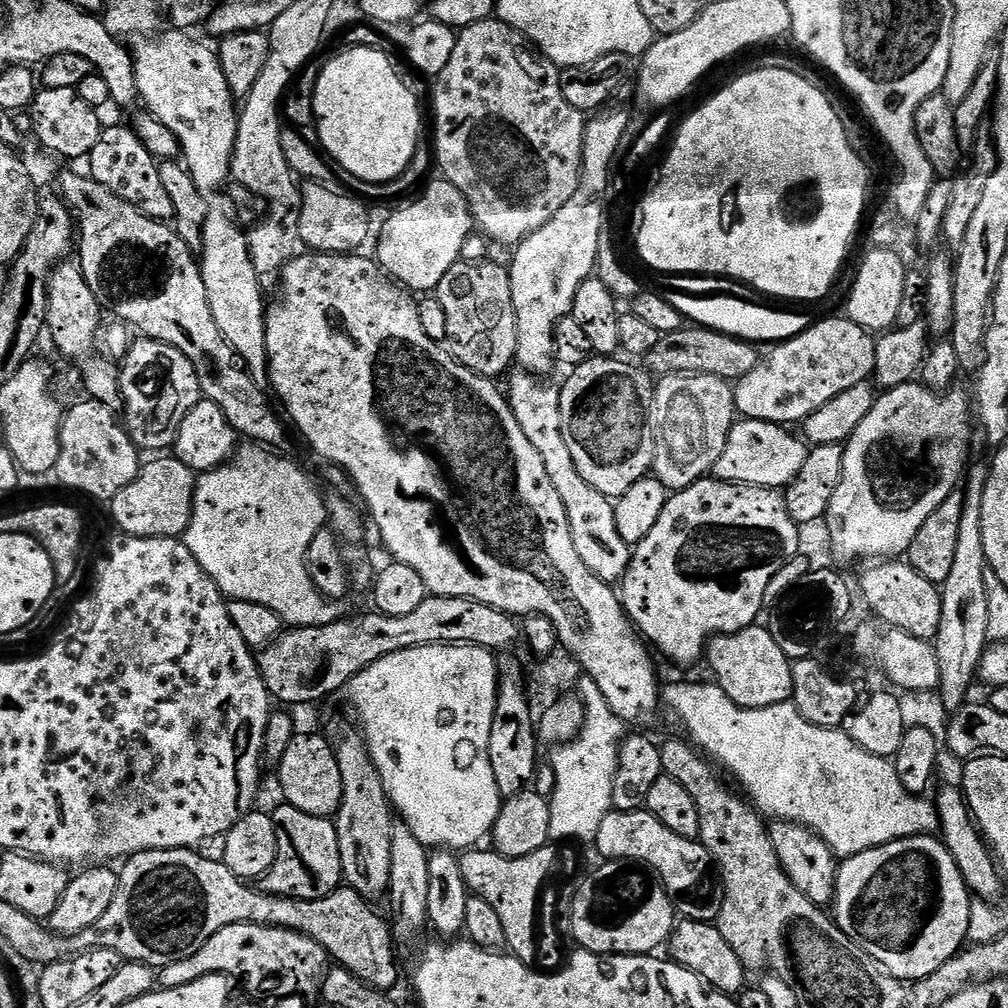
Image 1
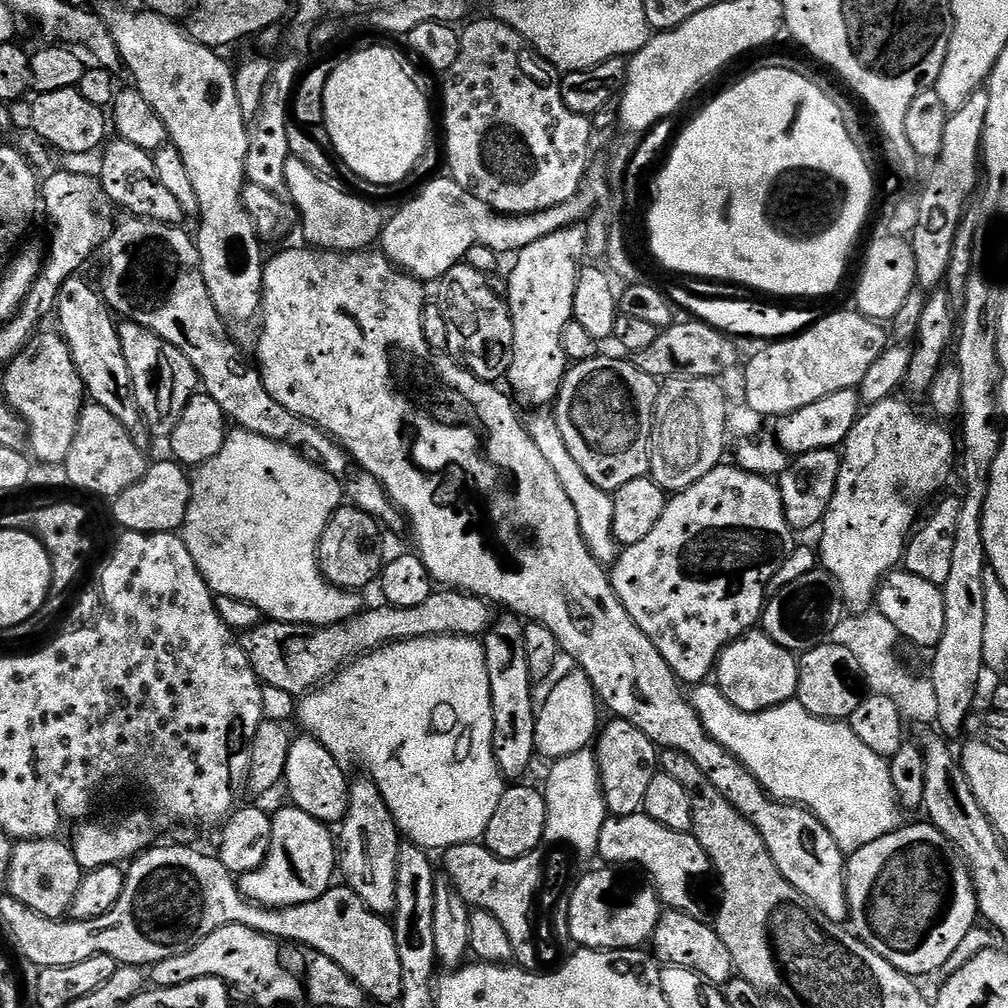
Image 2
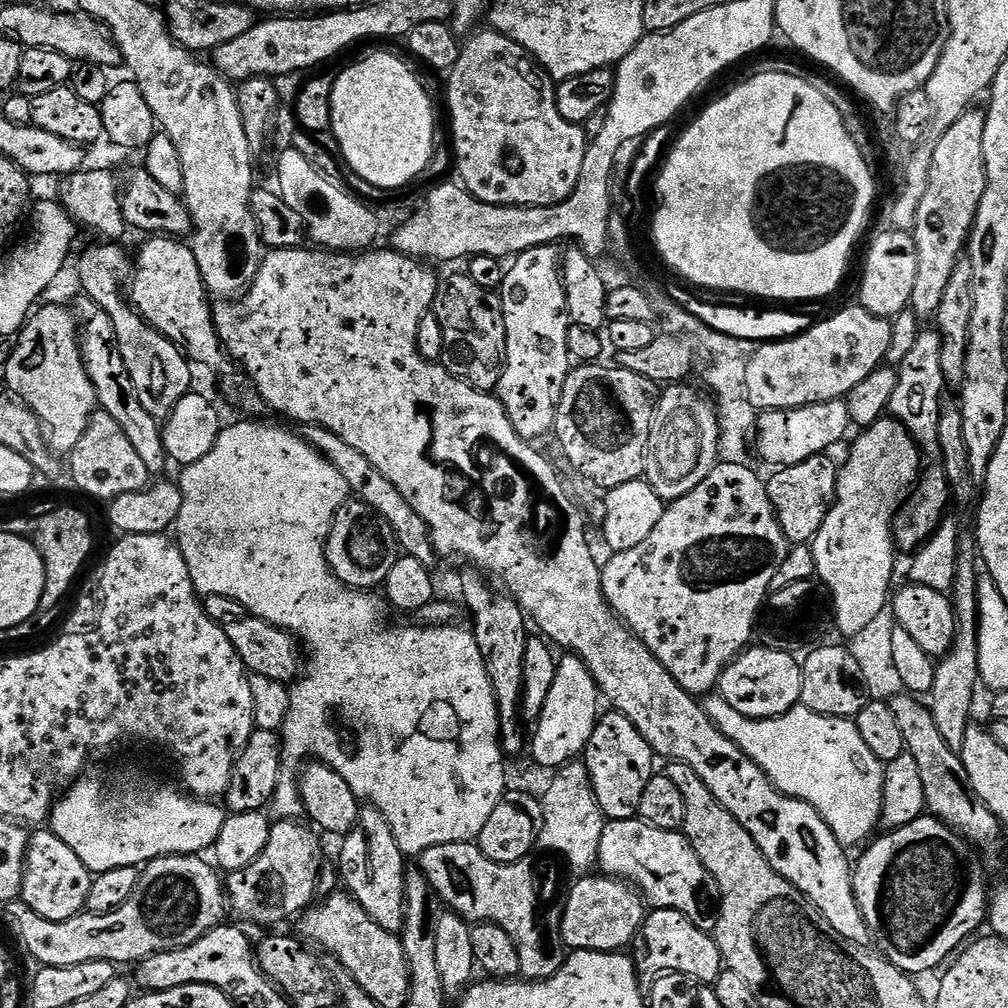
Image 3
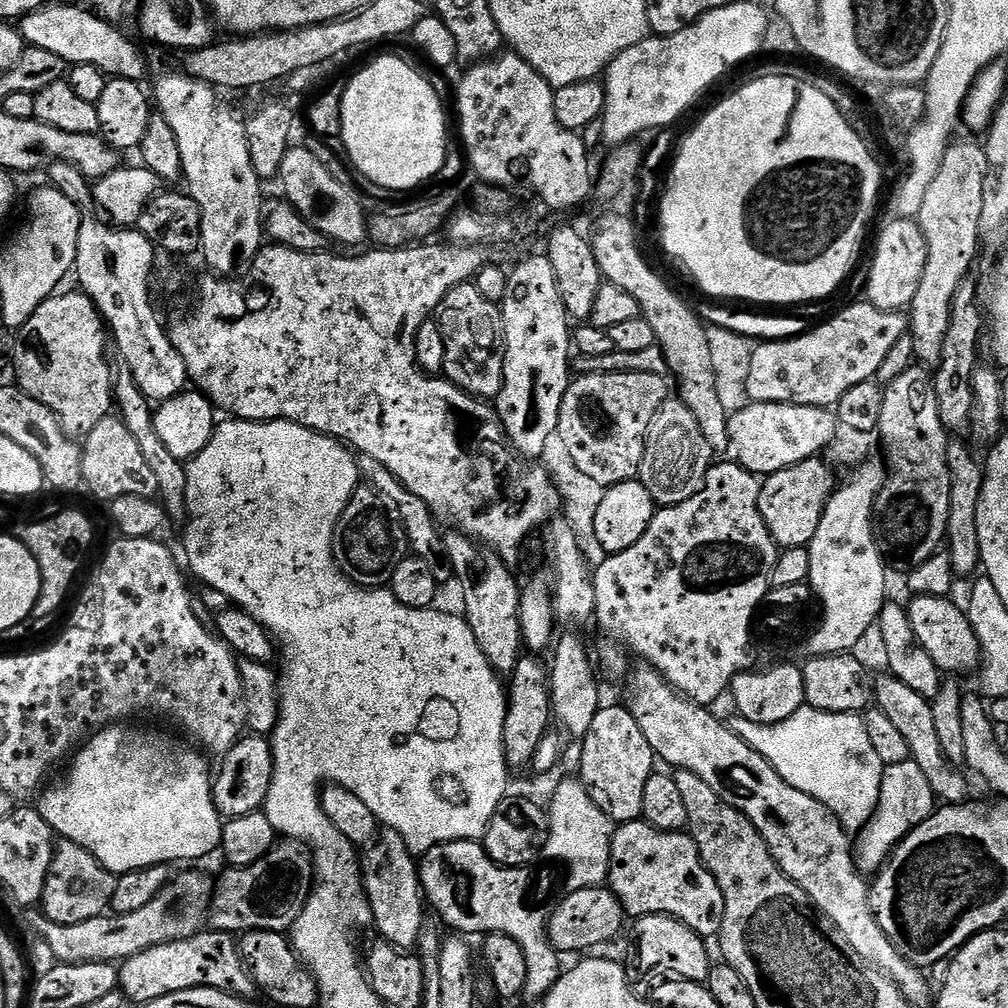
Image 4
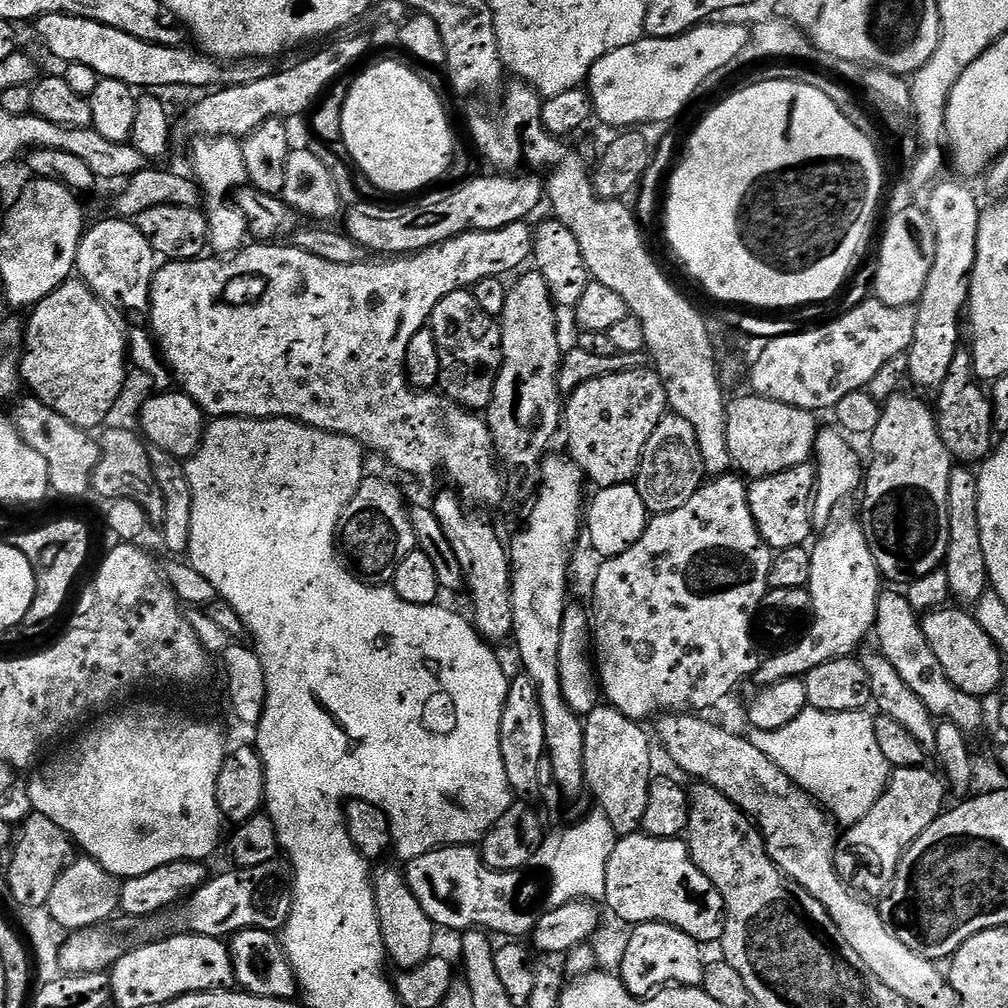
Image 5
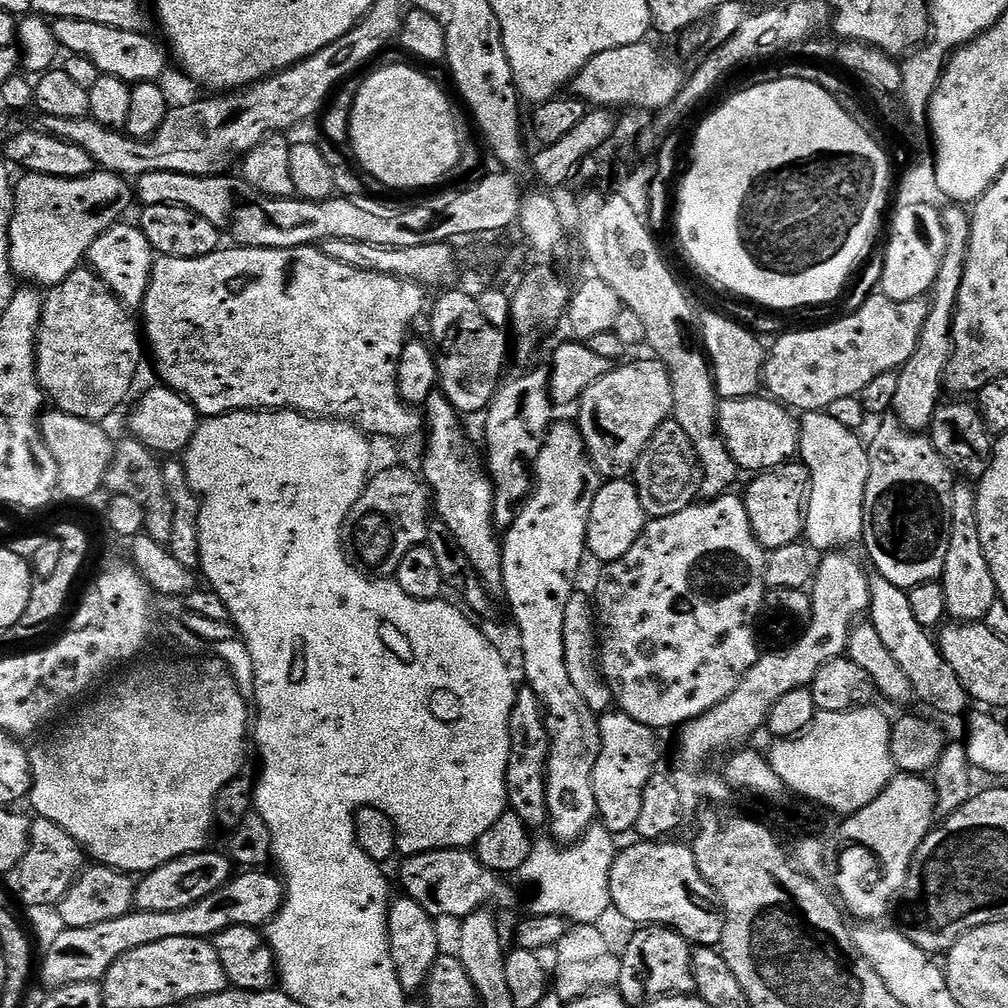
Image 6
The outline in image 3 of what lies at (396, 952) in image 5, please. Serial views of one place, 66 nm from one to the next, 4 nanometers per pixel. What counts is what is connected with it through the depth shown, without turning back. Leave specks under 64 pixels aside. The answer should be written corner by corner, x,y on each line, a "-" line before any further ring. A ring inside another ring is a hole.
364,806
360,809
360,821
352,831
343,837
340,848
340,872
344,878
343,887
360,903
362,910
382,926
382,930
403,933
406,914
406,857
394,838
394,830
390,822
386,822
386,814
376,808

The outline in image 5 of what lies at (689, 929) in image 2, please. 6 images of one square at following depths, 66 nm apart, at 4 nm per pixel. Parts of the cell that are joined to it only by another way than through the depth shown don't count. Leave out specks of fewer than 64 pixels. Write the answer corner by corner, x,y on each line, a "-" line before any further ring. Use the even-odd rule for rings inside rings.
662,922
637,924
631,929
624,956
618,961
618,975
632,996
641,998
665,986
698,988
704,983
704,966
701,945
690,934

